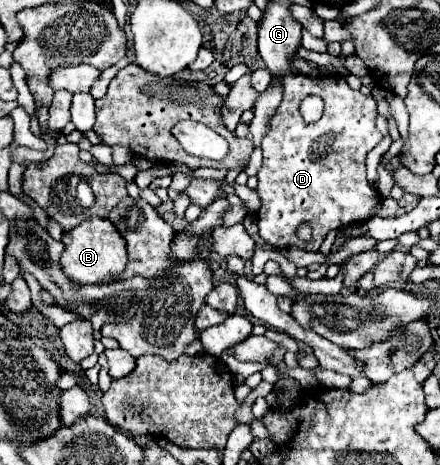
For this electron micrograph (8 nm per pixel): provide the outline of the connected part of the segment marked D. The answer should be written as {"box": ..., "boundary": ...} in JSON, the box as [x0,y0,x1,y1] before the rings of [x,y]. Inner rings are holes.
{"box":[256,75,382,251],"boundary":[[[288,75],[282,83],[284,99],[262,139],[264,165],[256,187],[262,205],[256,213],[256,225],[260,237],[272,247],[286,249],[296,245],[306,251],[318,251],[328,231],[366,221],[380,199],[366,179],[364,165],[368,151],[382,141],[382,133],[374,125],[376,101],[372,95],[350,89],[340,75]],[[308,95],[320,95],[324,101],[324,115],[316,123],[304,123],[298,113],[302,99]],[[300,223],[312,227],[310,241],[298,239],[296,229]]]}

